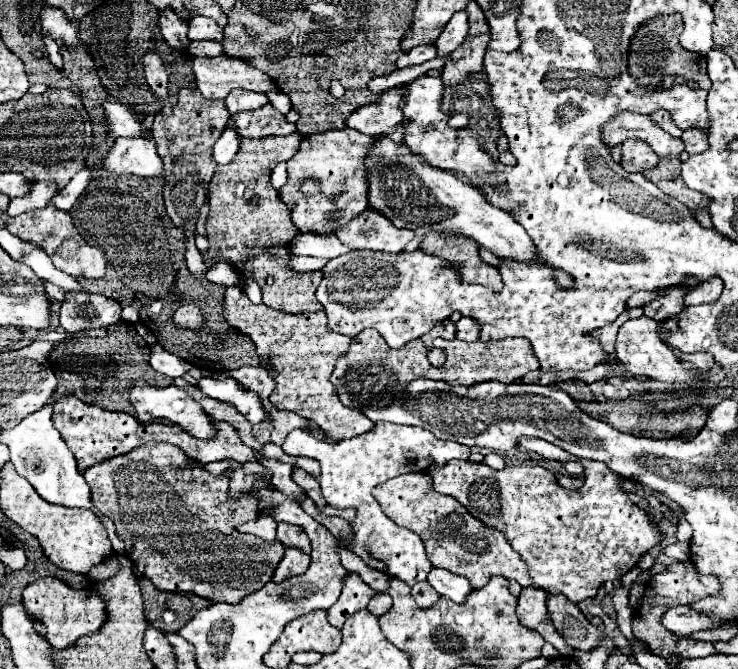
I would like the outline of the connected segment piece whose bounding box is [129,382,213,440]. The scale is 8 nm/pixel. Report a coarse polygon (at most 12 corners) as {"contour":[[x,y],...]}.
{"contour":[[137,382],[137,418],[165,418],[197,438],[213,436],[211,418],[187,392]]}

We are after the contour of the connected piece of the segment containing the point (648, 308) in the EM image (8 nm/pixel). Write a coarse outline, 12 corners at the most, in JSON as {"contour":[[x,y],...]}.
{"contour":[[679,290],[643,306],[645,316],[657,322],[685,308]]}

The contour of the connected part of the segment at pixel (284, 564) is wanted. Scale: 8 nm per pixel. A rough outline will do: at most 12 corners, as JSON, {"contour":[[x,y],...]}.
{"contour":[[287,548],[273,580],[303,574],[311,558],[299,548]]}

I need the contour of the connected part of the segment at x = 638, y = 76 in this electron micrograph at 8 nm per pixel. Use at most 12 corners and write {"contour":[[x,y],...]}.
{"contour":[[655,16],[629,44],[629,74],[655,90],[665,76],[711,88],[707,58],[679,44],[683,18]]}

